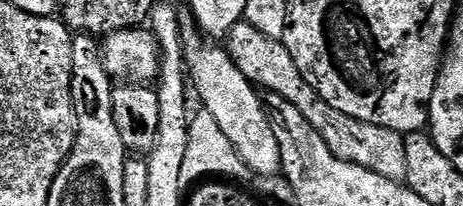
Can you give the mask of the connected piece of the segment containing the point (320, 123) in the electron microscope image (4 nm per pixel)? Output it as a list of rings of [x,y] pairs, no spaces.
[[[242,19],[234,25],[227,34],[227,48],[229,57],[243,71],[243,75],[258,90],[265,93],[274,93],[287,103],[299,107],[303,119],[319,131],[319,135],[331,147],[331,151],[347,163],[355,163],[359,167],[367,167],[367,171],[375,171],[375,175],[383,175],[392,181],[405,181],[407,175],[407,151],[405,150],[405,137],[402,134],[384,129],[371,123],[363,123],[359,119],[351,119],[343,115],[343,111],[335,111],[326,101],[314,91],[311,83],[299,75],[299,67],[295,67],[295,59],[284,51],[278,53],[257,53],[257,44],[266,40],[263,31],[251,27],[249,22]]]

